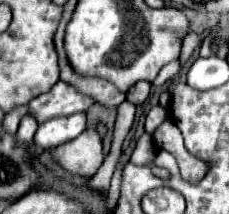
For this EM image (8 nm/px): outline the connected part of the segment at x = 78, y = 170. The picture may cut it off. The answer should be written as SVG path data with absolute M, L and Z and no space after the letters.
M86 129L77 138L48 149L52 159L68 173L92 177L102 165L105 155L100 135Z

